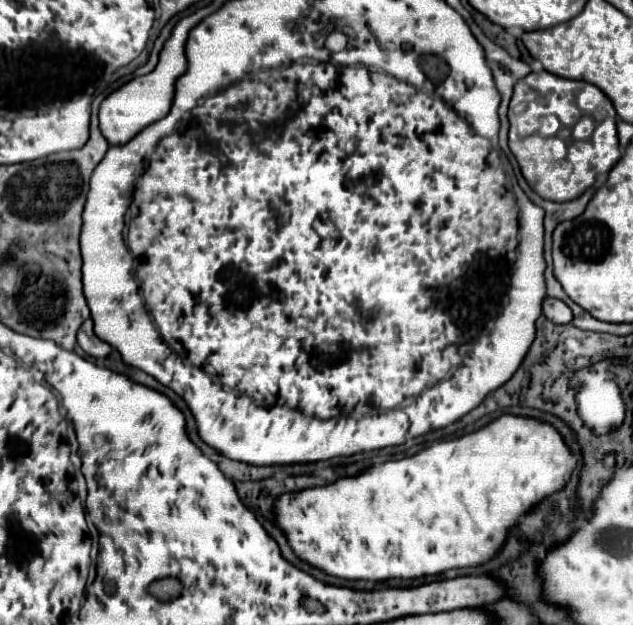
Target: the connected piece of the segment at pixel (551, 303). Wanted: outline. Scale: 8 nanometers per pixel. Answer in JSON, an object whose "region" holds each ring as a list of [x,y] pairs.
{"region":[[[545,298],[543,314],[555,324],[569,324],[573,316],[571,308],[563,300],[557,300],[557,298]]]}

